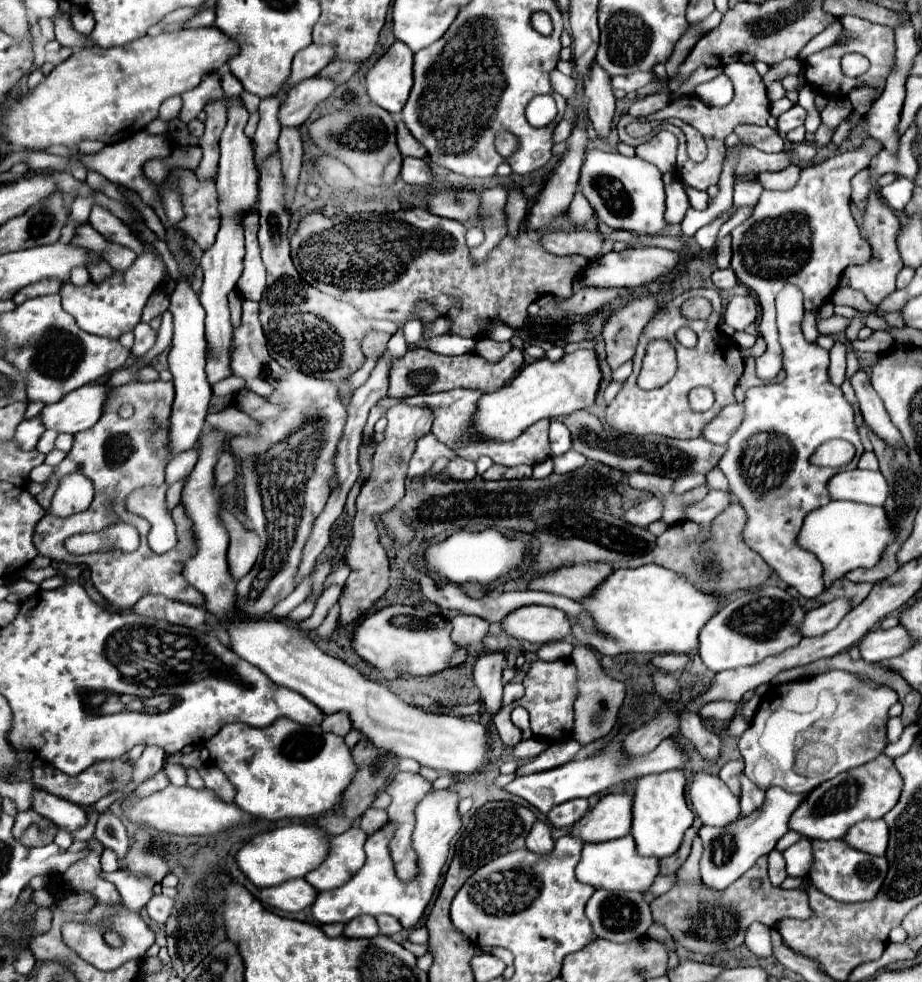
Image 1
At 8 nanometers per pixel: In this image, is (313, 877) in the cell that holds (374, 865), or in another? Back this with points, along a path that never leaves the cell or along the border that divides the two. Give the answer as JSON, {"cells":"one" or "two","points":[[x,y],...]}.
{"cells":"two","points":[[319,892],[334,890],[335,888],[339,888],[339,886],[346,884],[364,866],[366,860],[364,845],[368,837]]}

